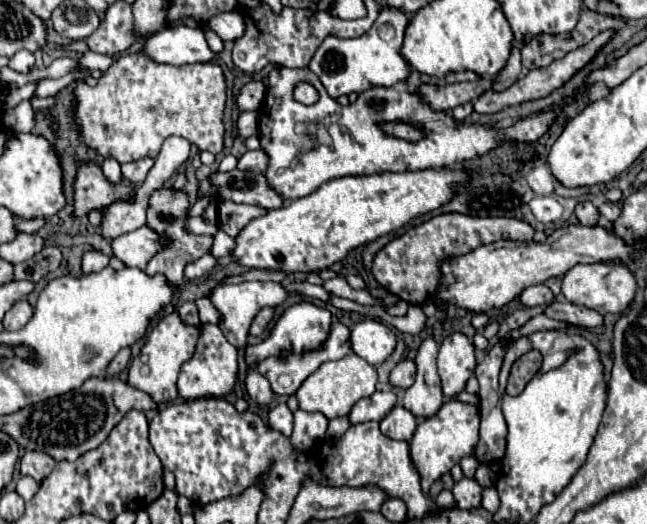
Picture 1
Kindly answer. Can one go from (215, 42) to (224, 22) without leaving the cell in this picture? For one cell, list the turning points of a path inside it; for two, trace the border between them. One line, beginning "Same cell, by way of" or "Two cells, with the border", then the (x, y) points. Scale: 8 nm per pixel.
Two cells, with the border (205, 29), (213, 30), (225, 42)

